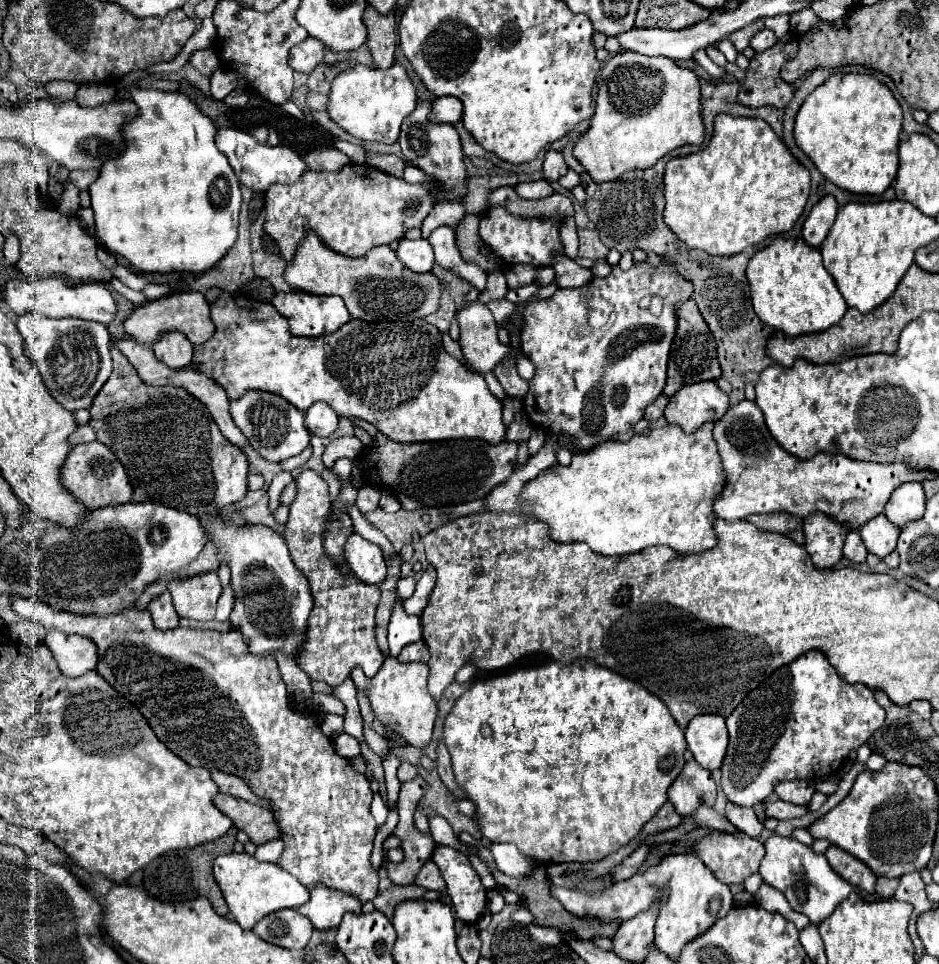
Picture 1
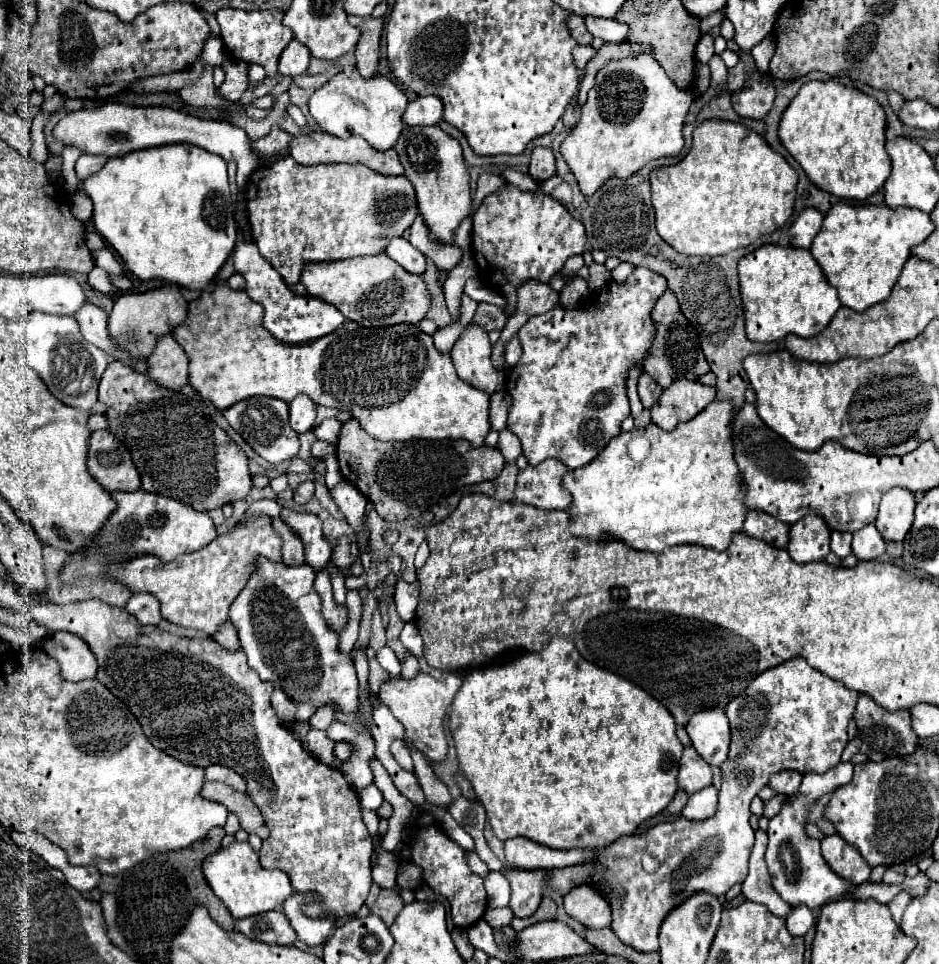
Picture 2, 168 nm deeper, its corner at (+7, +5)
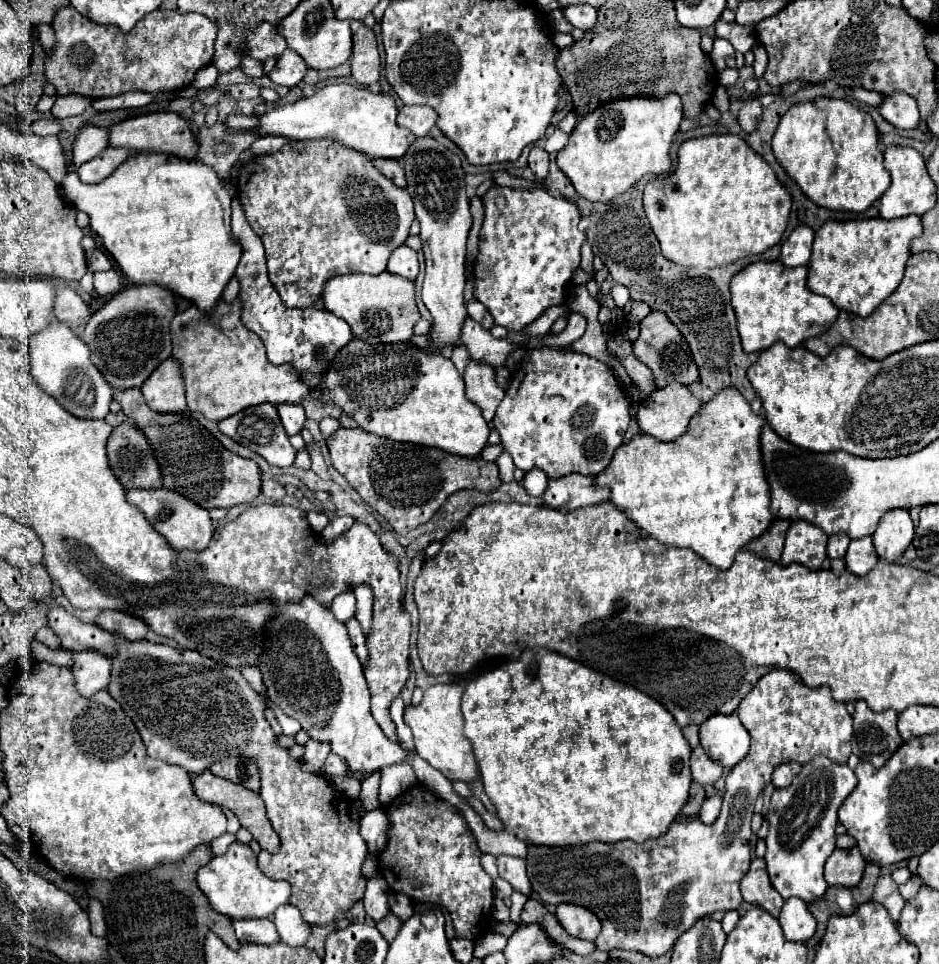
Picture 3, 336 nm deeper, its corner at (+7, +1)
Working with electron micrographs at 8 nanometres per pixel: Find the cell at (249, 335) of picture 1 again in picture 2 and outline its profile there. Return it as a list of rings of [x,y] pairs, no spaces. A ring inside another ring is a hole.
[[[216,282],[214,290],[204,290],[198,300],[190,302],[186,322],[180,324],[178,328],[174,328],[172,336],[178,340],[178,344],[184,348],[184,352],[190,358],[190,380],[188,382],[204,396],[204,400],[210,400],[214,406],[218,406],[218,410],[230,408],[232,404],[236,404],[244,398],[250,398],[250,396],[272,396],[272,398],[280,398],[284,402],[292,402],[298,394],[308,394],[320,406],[330,406],[336,410],[348,410],[372,438],[382,440],[382,442],[402,442],[402,440],[412,440],[412,438],[422,438],[422,440],[444,440],[444,438],[460,440],[462,438],[462,440],[472,442],[474,448],[478,448],[484,444],[484,440],[490,432],[490,416],[488,416],[490,394],[470,386],[468,382],[462,382],[454,370],[450,354],[442,354],[440,350],[436,350],[432,338],[428,334],[424,334],[416,324],[400,324],[400,326],[386,326],[386,328],[364,328],[364,326],[358,326],[356,322],[346,320],[334,334],[326,334],[326,338],[318,338],[318,342],[308,342],[306,346],[282,346],[282,342],[278,342],[274,336],[268,334],[268,330],[264,330],[262,306],[254,304],[254,300],[244,290],[232,290],[226,282]]]

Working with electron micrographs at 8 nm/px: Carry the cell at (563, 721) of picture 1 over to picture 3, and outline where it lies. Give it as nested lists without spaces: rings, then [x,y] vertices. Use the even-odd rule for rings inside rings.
[[[542,646],[526,648],[524,662],[514,660],[494,672],[478,676],[464,690],[462,710],[464,710],[464,734],[474,748],[474,756],[478,760],[480,780],[484,784],[484,790],[490,796],[492,804],[496,806],[498,816],[504,822],[504,828],[514,832],[524,842],[534,842],[534,844],[544,844],[544,846],[572,846],[572,844],[586,844],[594,840],[598,842],[620,842],[620,840],[644,842],[648,838],[658,838],[658,834],[666,834],[666,830],[676,820],[682,806],[686,804],[690,782],[692,782],[692,774],[690,774],[692,748],[682,736],[678,722],[674,722],[674,716],[660,702],[654,702],[650,696],[642,694],[640,690],[634,690],[618,680],[612,680],[610,676],[596,674],[594,670],[558,652],[550,652]]]

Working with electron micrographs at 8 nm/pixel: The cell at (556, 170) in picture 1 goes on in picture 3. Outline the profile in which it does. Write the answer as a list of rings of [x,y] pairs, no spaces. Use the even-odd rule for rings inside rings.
[[[532,148],[528,156],[528,168],[536,178],[544,178],[548,174],[548,152],[542,148]]]

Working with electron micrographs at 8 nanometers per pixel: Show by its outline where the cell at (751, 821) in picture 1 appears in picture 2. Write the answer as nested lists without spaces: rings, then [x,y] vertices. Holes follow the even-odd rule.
[[[756,830],[756,844],[750,856],[750,870],[748,876],[742,884],[742,894],[746,896],[746,900],[756,902],[756,904],[764,904],[772,914],[778,914],[782,918],[786,918],[790,914],[790,904],[786,904],[778,892],[772,888],[770,882],[770,874],[766,870],[764,864],[764,850],[766,850],[766,842],[768,842],[768,834],[764,830]]]

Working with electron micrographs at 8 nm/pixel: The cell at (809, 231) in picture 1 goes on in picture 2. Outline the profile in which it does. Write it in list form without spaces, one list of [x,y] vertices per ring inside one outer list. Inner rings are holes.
[[[806,208],[790,228],[790,244],[796,248],[810,248],[814,236],[822,228],[824,214],[816,208]]]

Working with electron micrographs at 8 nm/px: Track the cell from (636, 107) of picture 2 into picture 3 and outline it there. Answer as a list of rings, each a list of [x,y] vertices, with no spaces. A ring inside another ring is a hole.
[[[668,94],[662,100],[656,98],[628,98],[602,104],[598,110],[582,116],[570,134],[564,150],[558,152],[556,164],[570,178],[574,190],[590,202],[610,202],[614,196],[624,194],[646,174],[666,174],[670,170],[670,144],[682,122],[682,102],[678,94]]]

